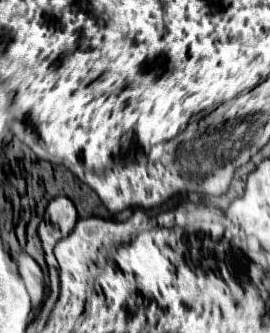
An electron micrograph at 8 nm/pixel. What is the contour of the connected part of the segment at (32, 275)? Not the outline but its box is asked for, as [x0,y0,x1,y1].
[16,253,44,310]

